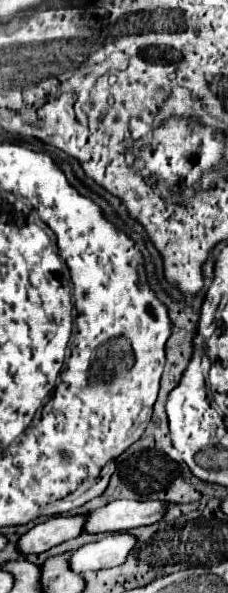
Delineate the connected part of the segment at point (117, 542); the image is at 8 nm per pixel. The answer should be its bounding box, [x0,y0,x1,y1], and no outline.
[71,532,137,574]

